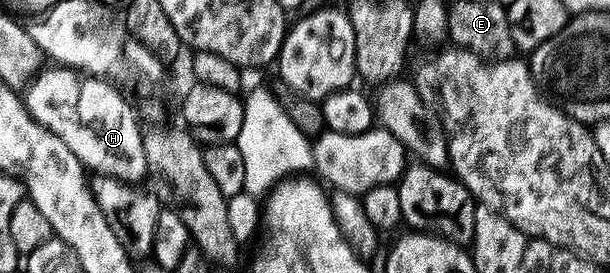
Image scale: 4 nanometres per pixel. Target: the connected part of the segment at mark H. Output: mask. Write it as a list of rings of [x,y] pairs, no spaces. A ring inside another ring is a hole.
[[[47,67],[30,77],[27,92],[22,93],[23,102],[32,118],[57,134],[61,142],[73,150],[84,169],[128,182],[142,181],[142,176],[146,177],[148,170],[141,120],[136,109],[134,112],[130,102],[115,89],[118,87],[106,78],[74,68]]]

